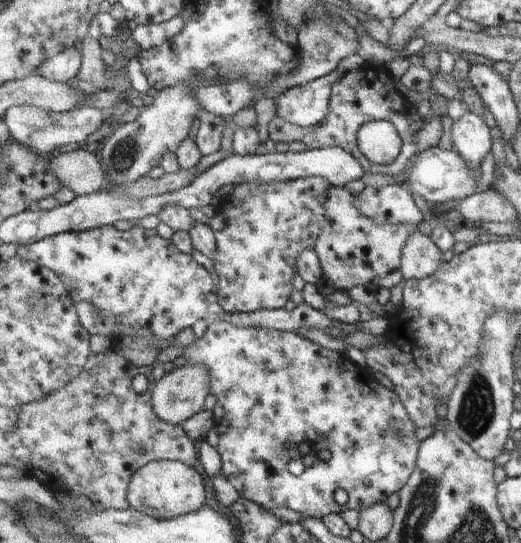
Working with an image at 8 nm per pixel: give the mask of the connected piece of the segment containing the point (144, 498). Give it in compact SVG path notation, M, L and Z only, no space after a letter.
M178 460L151 461L143 465L131 479L127 499L131 508L141 511L155 519L175 519L205 506L207 489L203 477L195 467Z

